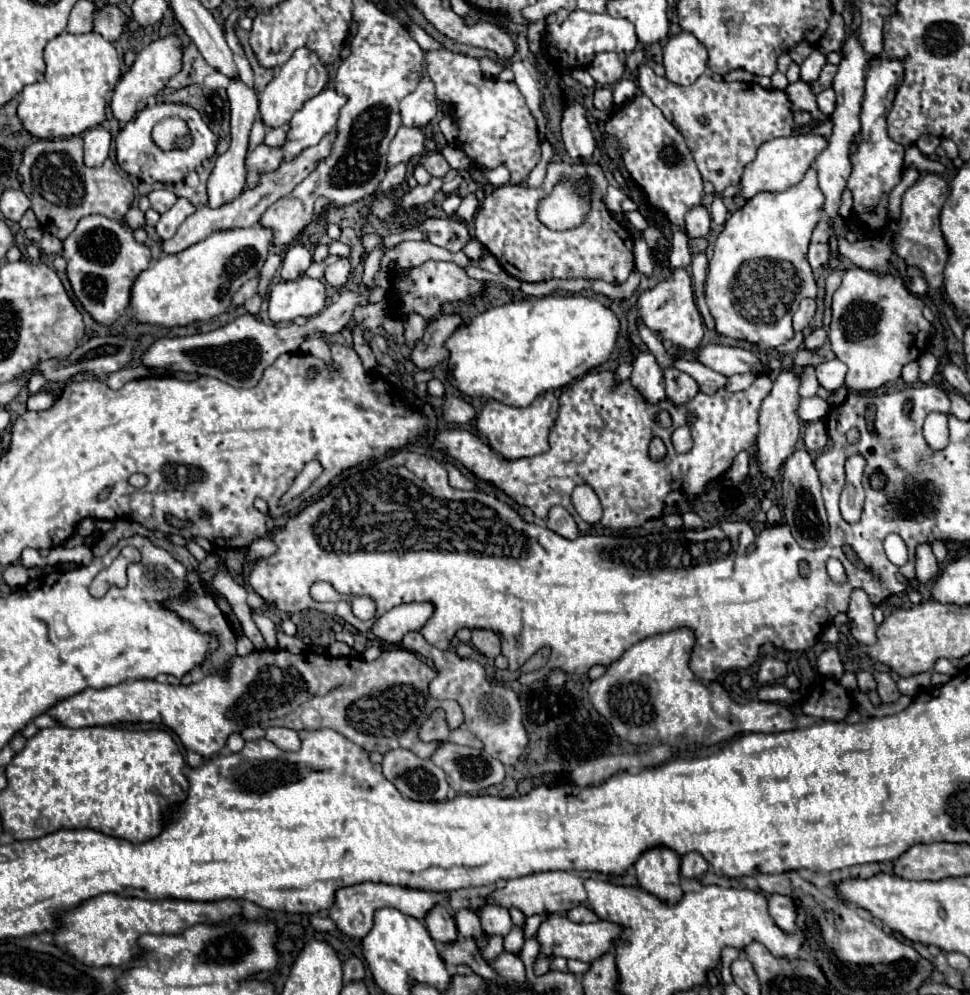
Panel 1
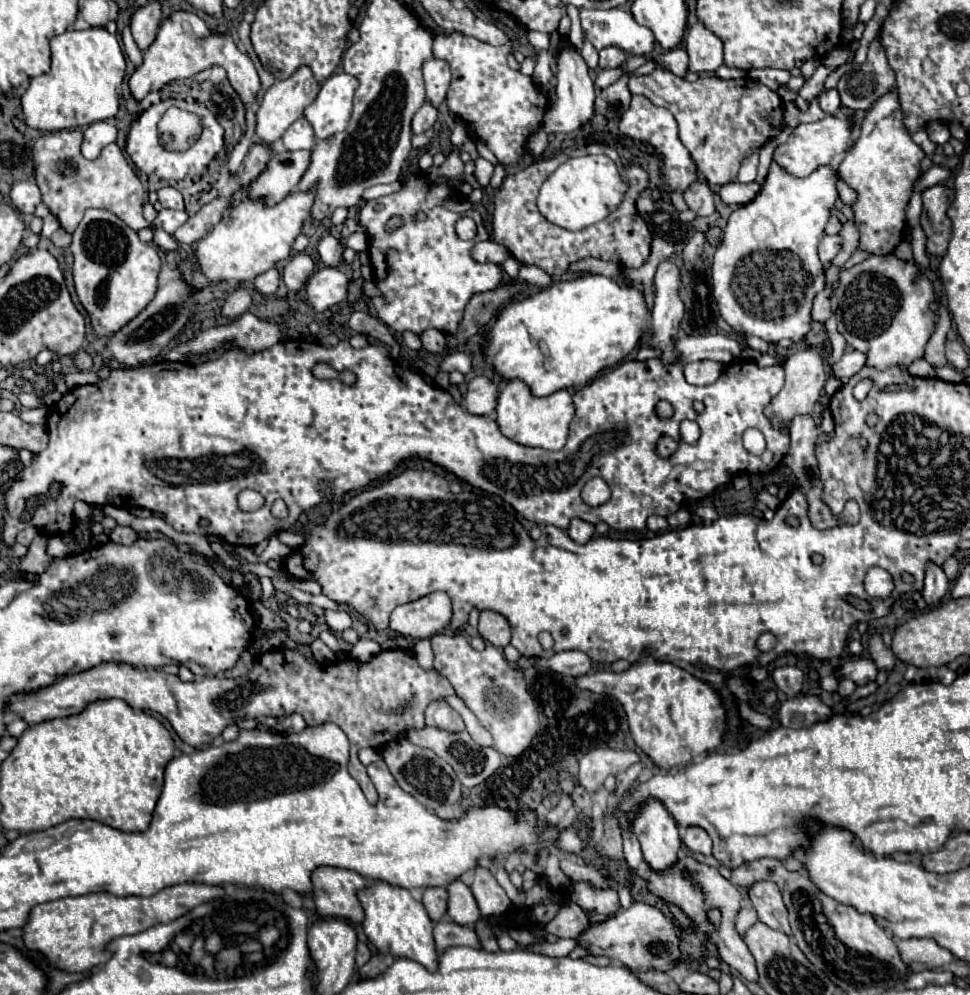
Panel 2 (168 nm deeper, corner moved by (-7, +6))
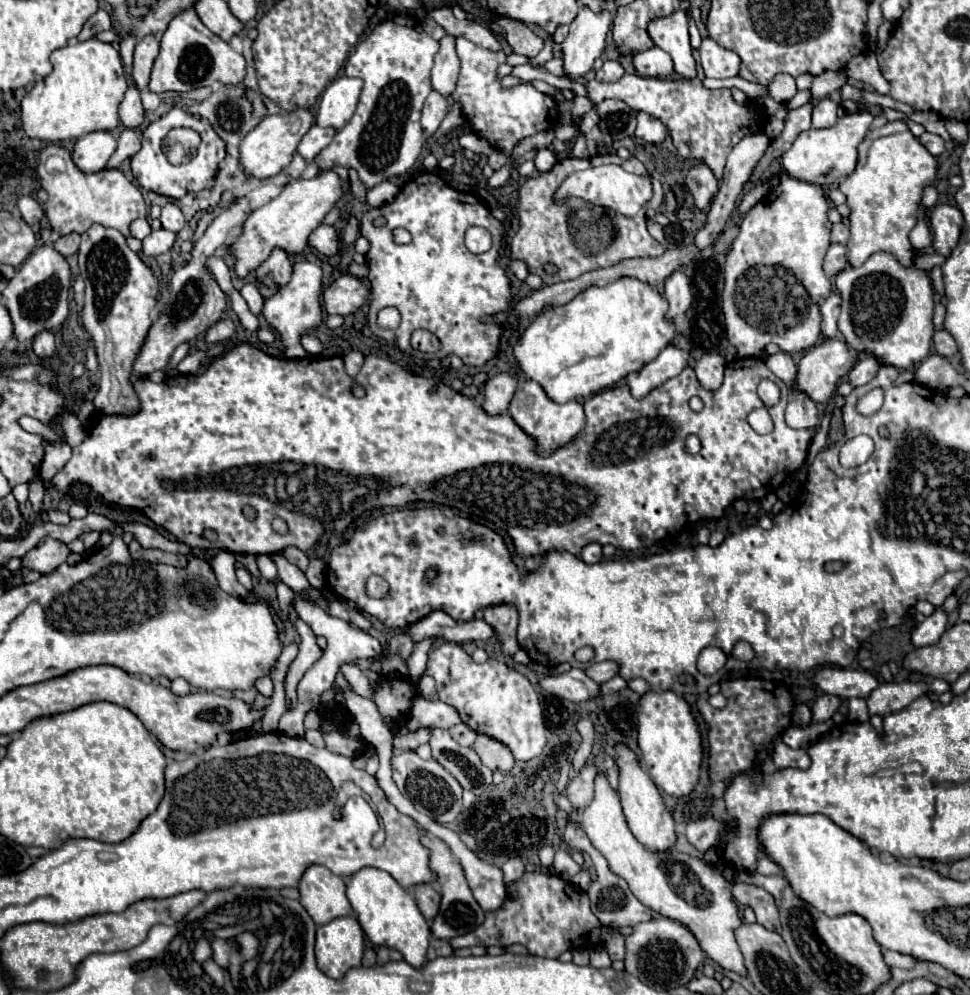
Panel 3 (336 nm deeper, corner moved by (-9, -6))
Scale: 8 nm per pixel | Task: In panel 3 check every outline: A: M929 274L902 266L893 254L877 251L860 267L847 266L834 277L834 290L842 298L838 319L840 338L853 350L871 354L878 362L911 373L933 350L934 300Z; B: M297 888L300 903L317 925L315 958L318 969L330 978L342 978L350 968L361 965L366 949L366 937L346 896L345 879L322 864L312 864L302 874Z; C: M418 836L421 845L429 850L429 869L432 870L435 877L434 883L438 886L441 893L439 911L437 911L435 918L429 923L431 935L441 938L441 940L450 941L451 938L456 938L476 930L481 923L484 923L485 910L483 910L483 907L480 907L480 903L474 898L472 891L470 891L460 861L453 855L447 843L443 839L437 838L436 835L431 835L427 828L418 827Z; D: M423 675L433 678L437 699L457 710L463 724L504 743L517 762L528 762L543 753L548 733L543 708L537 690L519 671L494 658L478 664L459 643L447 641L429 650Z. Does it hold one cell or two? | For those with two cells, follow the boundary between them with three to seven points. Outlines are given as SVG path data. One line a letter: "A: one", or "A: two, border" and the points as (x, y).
A: one
B: two, border (354, 915), (349, 914), (336, 917), (317, 926)
C: one
D: one

